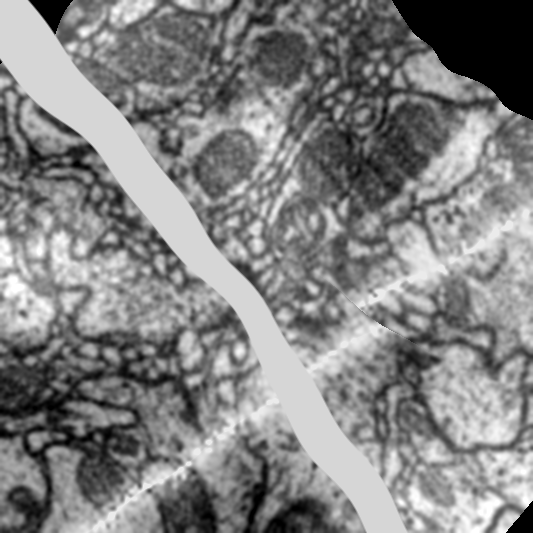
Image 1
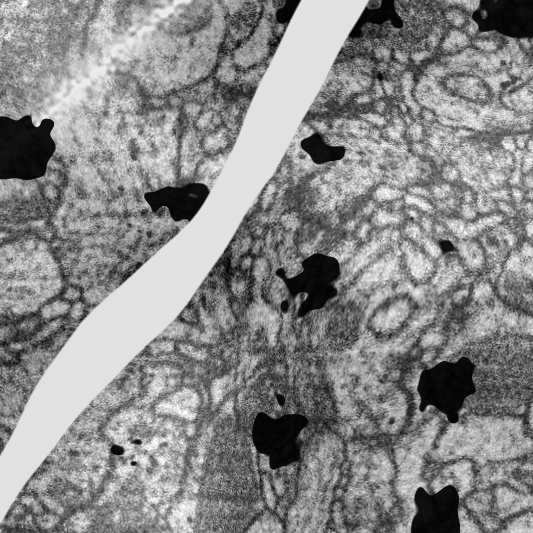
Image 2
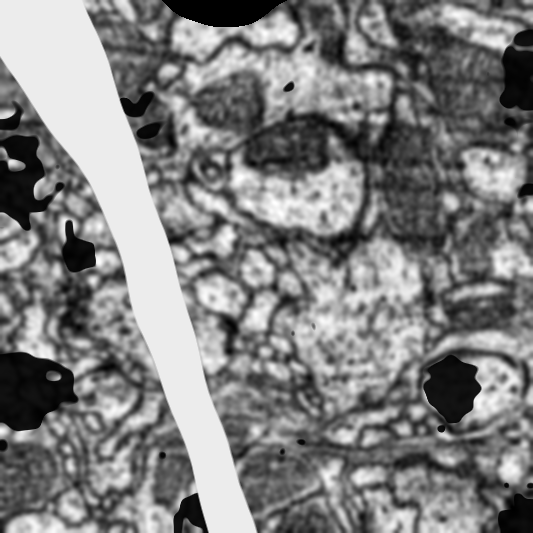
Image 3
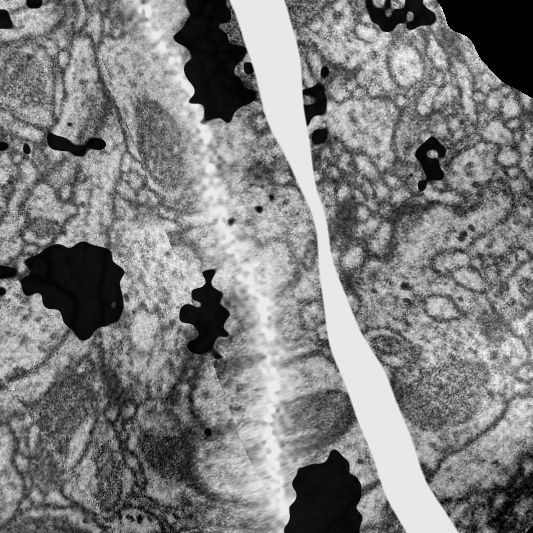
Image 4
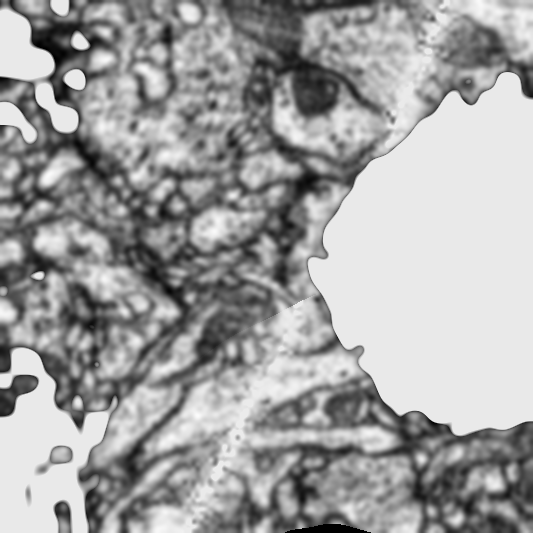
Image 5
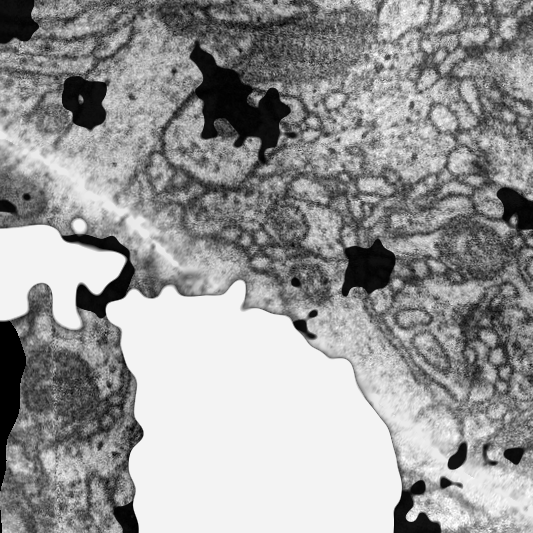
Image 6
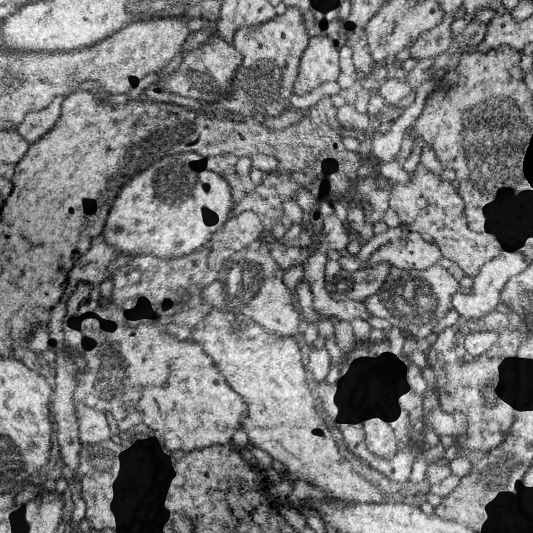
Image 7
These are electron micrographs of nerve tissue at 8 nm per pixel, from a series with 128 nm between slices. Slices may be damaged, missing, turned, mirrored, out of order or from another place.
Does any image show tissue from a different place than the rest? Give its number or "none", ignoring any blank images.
none

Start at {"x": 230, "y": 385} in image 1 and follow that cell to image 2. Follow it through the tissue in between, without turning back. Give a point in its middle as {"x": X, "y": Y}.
{"x": 214, "y": 143}

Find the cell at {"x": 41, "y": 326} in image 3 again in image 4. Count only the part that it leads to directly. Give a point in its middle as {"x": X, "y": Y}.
{"x": 367, "y": 125}

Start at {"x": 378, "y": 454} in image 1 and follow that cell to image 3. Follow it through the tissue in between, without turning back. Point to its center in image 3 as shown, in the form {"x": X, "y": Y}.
{"x": 366, "y": 326}

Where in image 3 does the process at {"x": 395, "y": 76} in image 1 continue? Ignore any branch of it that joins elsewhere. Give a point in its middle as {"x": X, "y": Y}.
{"x": 267, "y": 529}

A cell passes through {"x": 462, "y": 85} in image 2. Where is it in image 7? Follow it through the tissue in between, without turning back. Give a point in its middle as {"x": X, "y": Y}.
{"x": 1, "y": 287}

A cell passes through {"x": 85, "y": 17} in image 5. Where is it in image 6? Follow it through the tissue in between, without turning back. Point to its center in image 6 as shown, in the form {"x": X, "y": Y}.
{"x": 450, "y": 17}

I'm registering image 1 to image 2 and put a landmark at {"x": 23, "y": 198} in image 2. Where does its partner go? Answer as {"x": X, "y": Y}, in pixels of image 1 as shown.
{"x": 430, "y": 448}

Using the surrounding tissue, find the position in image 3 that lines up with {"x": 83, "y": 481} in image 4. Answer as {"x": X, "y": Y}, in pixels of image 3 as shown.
{"x": 508, "y": 253}

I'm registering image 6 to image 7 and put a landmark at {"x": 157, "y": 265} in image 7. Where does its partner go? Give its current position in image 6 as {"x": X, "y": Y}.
{"x": 216, "y": 202}

